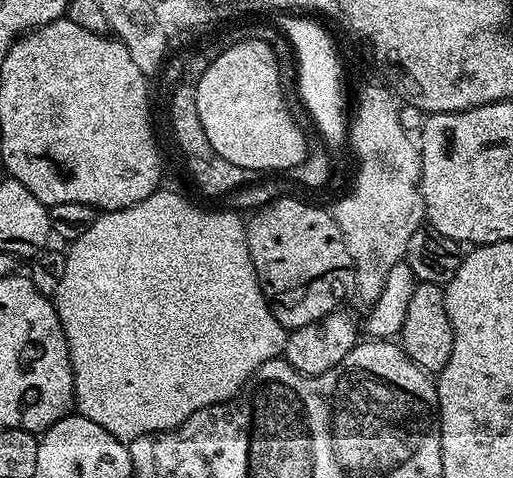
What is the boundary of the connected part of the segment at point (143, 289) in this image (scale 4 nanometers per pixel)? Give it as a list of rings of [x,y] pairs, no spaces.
[[[160,188],[129,208],[100,213],[89,228],[89,232],[85,232],[77,241],[70,243],[66,256],[65,276],[61,276],[61,284],[57,284],[53,301],[57,316],[61,320],[61,328],[65,332],[69,360],[73,368],[74,409],[89,420],[93,420],[93,424],[101,424],[105,432],[123,442],[129,444],[133,439],[146,434],[160,434],[163,430],[173,430],[185,420],[189,420],[193,412],[201,412],[201,408],[209,408],[218,402],[228,402],[250,380],[253,372],[261,368],[261,364],[280,357],[287,346],[289,331],[279,323],[277,316],[273,316],[267,297],[264,296],[261,284],[257,280],[253,256],[249,256],[244,219],[239,219],[231,210],[202,210],[201,207],[194,206],[189,199],[182,198],[181,195],[174,194],[166,188]]]

